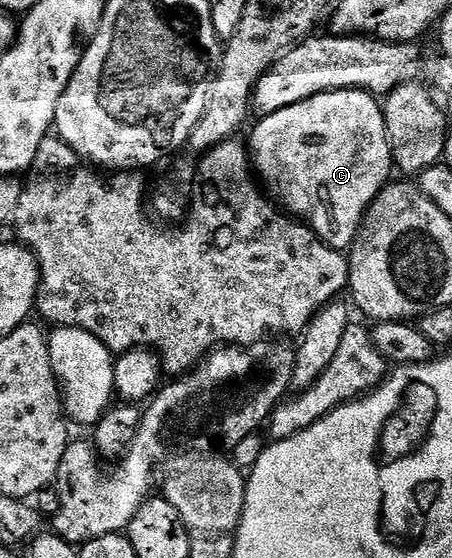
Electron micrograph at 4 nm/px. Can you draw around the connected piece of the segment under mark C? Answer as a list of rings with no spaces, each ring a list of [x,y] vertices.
[[[365,89],[324,91],[287,109],[258,118],[251,142],[251,162],[268,194],[290,216],[304,221],[322,241],[344,252],[352,248],[361,219],[394,170],[385,128],[385,113],[378,96]]]

